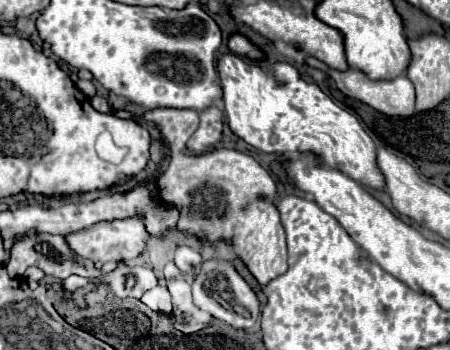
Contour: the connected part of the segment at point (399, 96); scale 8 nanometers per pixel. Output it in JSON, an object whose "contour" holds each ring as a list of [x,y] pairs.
{"contour":[[[311,56],[305,58],[305,64],[313,66],[313,68],[319,68],[319,70],[325,70],[335,80],[335,86],[345,96],[349,96],[353,100],[359,100],[359,102],[375,108],[377,112],[381,112],[389,118],[409,118],[409,116],[415,114],[415,86],[407,76],[399,76],[395,80],[369,80],[363,72],[359,72],[355,68],[349,68],[349,70],[343,70],[343,72],[333,70],[333,68],[323,66],[323,62],[319,62],[317,58],[311,58]]]}

